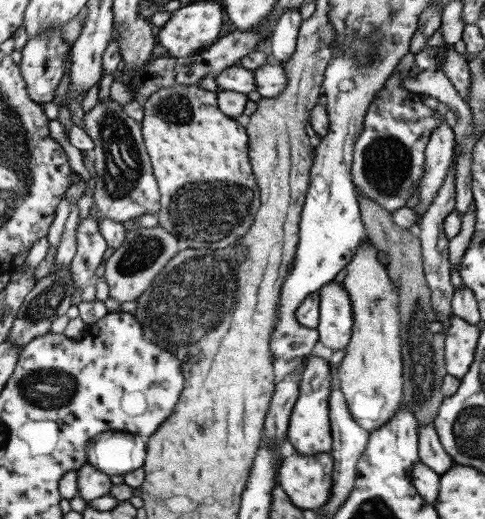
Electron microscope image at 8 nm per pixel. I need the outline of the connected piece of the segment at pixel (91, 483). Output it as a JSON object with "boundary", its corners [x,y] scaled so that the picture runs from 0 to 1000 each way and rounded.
{"boundary":[[[179,890],[161,911],[163,952],[179,969],[229,956],[233,944],[229,915],[221,915],[188,890]]]}

